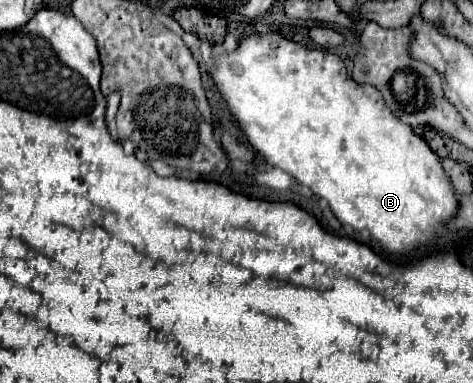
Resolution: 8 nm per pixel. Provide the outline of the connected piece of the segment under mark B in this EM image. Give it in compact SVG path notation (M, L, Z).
M275 32L269 34L251 34L245 36L239 42L239 48L233 52L225 52L215 56L213 60L213 70L211 70L213 82L219 88L223 100L227 102L231 114L235 116L235 120L239 122L239 128L243 130L247 142L251 148L255 148L267 164L277 166L281 170L285 170L287 174L291 174L301 186L307 186L315 196L325 198L329 202L331 212L337 216L337 220L341 224L349 224L353 230L369 230L371 236L383 246L383 250L387 250L389 254L409 254L413 252L413 248L421 248L421 250L429 250L429 246L435 244L437 240L437 226L443 224L443 220L447 220L447 216L451 216L451 212L455 212L455 190L451 188L451 184L447 184L447 174L441 168L441 162L437 158L437 154L431 152L431 148L427 146L427 142L423 138L419 138L413 128L409 124L403 124L383 102L381 94L377 88L369 86L369 84L359 84L355 82L349 74L347 68L343 64L343 60L337 54L331 54L325 50L309 50L307 46L287 40Z

